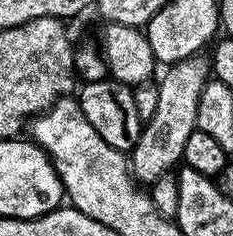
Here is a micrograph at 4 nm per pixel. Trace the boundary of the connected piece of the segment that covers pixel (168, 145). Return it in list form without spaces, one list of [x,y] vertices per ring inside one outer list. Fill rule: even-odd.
[[[197,54],[169,64],[163,71],[164,77],[157,83],[158,106],[154,116],[141,127],[138,142],[130,153],[132,175],[144,186],[150,186],[162,178],[162,174],[172,172],[183,161],[186,142],[190,134],[198,131],[198,98],[202,98],[202,90],[210,79],[210,60],[207,55]]]

